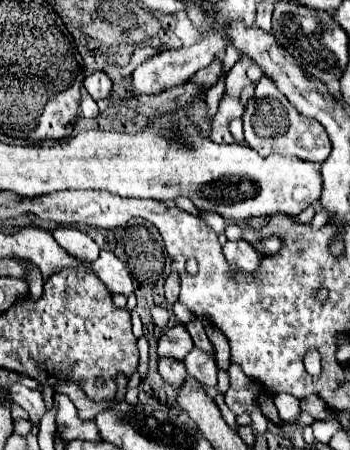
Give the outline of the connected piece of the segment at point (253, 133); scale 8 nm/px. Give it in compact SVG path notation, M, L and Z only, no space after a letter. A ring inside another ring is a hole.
M263 77L257 87L255 95L249 99L247 109L243 113L243 131L245 141L251 145L259 155L293 155L303 161L325 161L331 153L331 141L327 139L327 131L323 131L323 125L315 119L307 119L295 107L289 103L289 99L275 87L275 81L269 77Z

